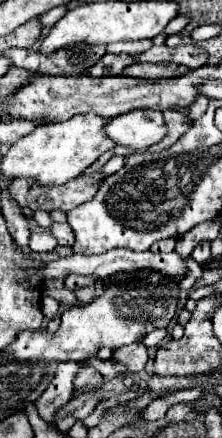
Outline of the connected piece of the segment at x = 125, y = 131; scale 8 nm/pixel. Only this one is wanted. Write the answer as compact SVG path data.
M133 110L115 116L109 120L105 130L111 140L133 150L145 150L167 134L163 114L155 110Z

